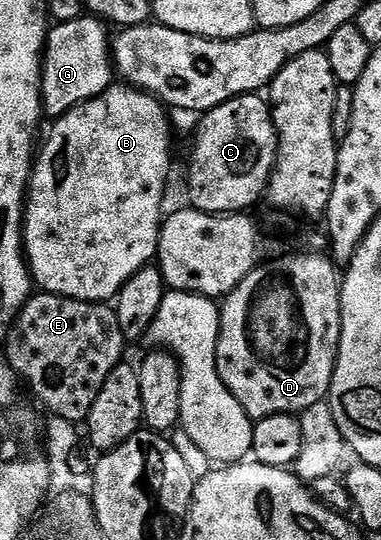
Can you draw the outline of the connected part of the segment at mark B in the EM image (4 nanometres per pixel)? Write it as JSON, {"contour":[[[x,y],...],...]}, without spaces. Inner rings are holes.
{"contour":[[[123,83],[112,84],[101,95],[91,101],[73,107],[63,117],[54,118],[51,134],[37,153],[31,171],[31,180],[25,190],[25,216],[23,218],[23,243],[25,260],[29,266],[31,280],[42,292],[55,293],[58,297],[72,297],[78,301],[110,302],[119,296],[121,287],[137,275],[137,271],[148,268],[156,260],[159,251],[159,230],[164,220],[163,188],[167,185],[167,171],[171,167],[171,137],[167,134],[167,117],[164,106],[151,94],[132,89]]]}

